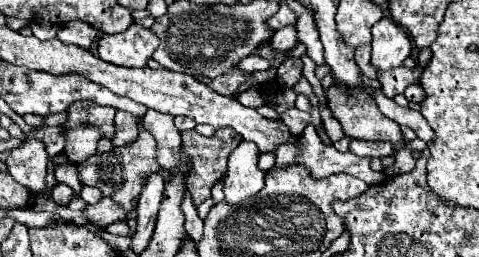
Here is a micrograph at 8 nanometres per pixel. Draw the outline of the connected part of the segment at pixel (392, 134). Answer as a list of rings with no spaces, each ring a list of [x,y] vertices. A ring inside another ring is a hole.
[[[331,85],[327,89],[327,99],[329,99],[329,107],[333,111],[333,117],[343,125],[343,131],[351,139],[387,141],[387,143],[393,145],[395,151],[407,147],[407,141],[403,139],[399,125],[379,111],[379,107],[375,105],[375,99],[365,89],[351,89],[349,91],[349,89],[343,89],[343,85]]]

